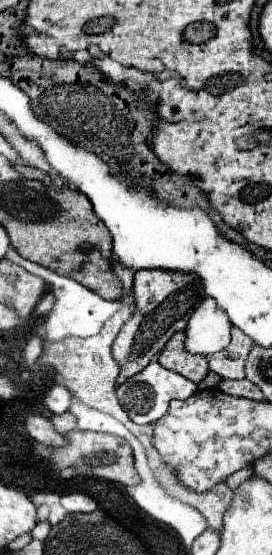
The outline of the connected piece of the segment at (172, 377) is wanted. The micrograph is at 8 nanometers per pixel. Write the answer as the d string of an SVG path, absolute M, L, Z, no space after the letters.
M158 362L148 364L142 372L130 376L130 380L120 384L118 390L116 390L120 406L128 412L130 420L136 422L136 424L152 424L152 422L156 422L158 418L162 418L166 414L170 400L174 400L174 398L186 400L194 392L198 392L198 386L194 382L190 382L184 376L178 376L178 374L162 368Z

